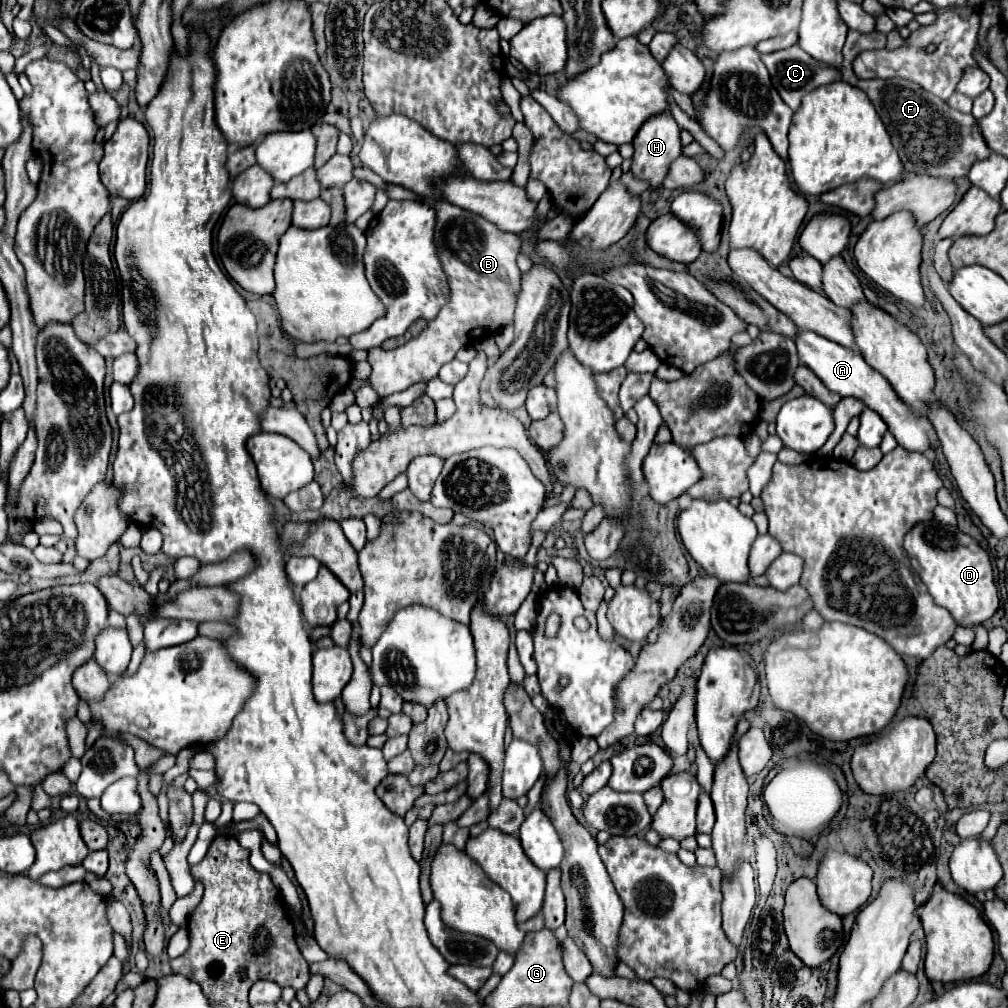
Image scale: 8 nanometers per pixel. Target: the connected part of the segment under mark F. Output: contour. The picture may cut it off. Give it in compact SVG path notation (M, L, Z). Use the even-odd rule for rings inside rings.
M848 32L846 44L844 44L844 62L842 62L842 80L862 88L870 100L874 102L894 148L898 150L898 156L908 172L914 174L928 174L928 176L940 176L940 178L962 178L970 172L972 164L976 160L986 160L990 156L990 148L980 136L978 122L972 114L958 112L950 108L944 100L932 96L930 92L924 92L916 82L910 80L862 80L854 74L852 62L854 58L864 50L878 50L886 46L886 34L882 32Z

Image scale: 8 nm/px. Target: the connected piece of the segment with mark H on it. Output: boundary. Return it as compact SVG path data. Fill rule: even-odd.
M660 114L656 118L650 118L648 122L642 124L634 138L634 156L632 156L632 174L638 180L644 180L650 184L650 190L660 190L670 164L682 154L682 144L680 144L680 128L672 114Z

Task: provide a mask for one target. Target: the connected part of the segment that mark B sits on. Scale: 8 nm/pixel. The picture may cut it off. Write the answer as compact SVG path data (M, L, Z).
M438 202L434 208L438 216L434 240L448 276L450 302L432 322L428 322L418 338L394 350L370 350L370 384L382 398L402 392L416 382L426 382L438 376L438 370L446 362L454 360L462 346L474 342L480 332L494 334L496 330L514 322L516 296L520 292L520 270L516 266L516 256L522 248L522 238L518 234L504 232L482 216L450 202Z

